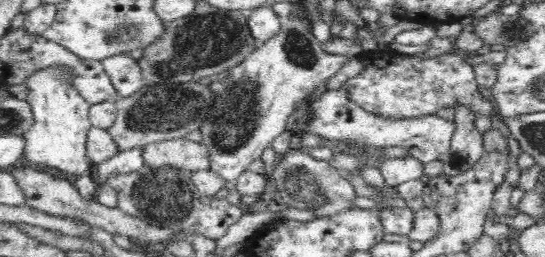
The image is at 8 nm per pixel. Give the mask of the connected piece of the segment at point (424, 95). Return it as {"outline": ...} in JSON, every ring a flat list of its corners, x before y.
{"outline":[[391,50,361,53,358,59,363,63,361,73,346,82,341,89,351,94,355,103,385,119,403,119,435,114,443,107,469,106,475,115,492,119,493,107,497,105,480,93,475,69,468,64,469,56,445,53,432,59,420,60]]}

